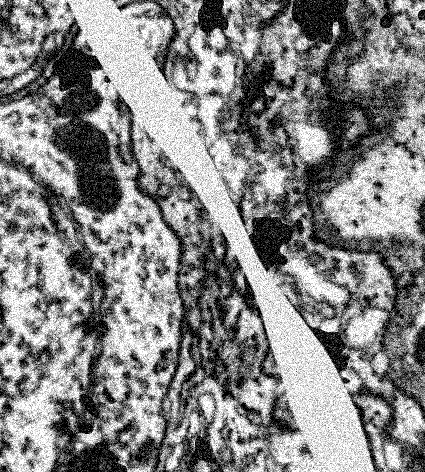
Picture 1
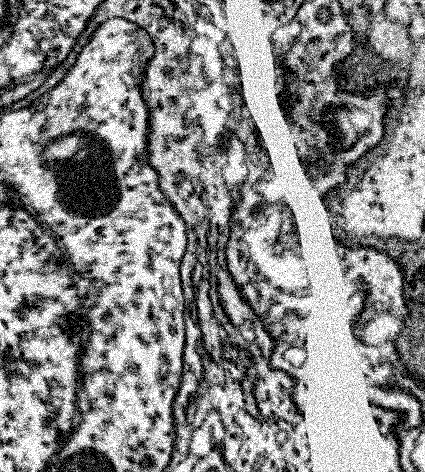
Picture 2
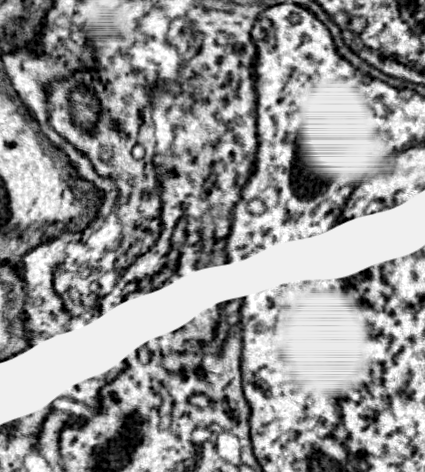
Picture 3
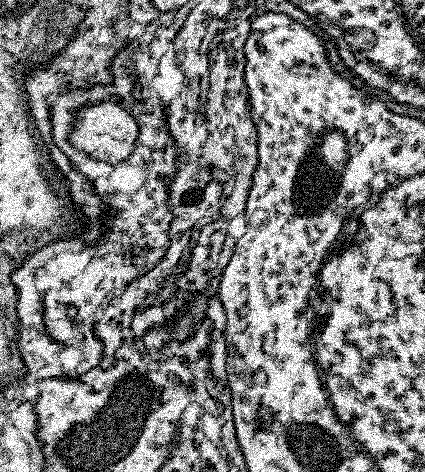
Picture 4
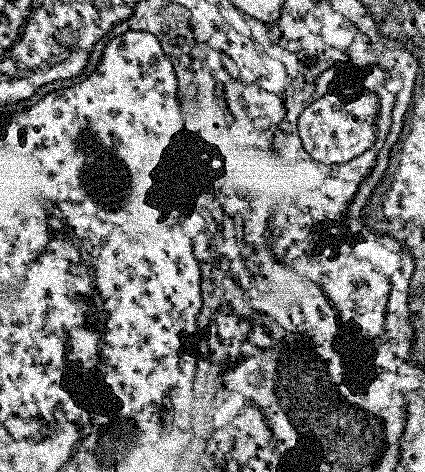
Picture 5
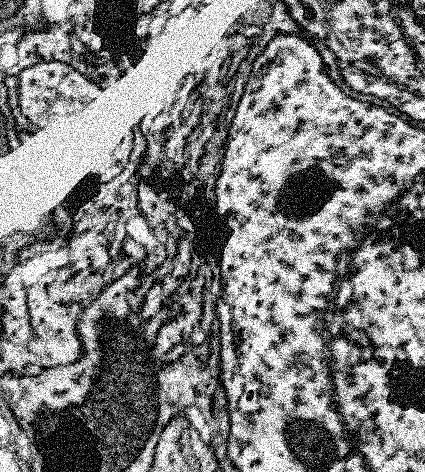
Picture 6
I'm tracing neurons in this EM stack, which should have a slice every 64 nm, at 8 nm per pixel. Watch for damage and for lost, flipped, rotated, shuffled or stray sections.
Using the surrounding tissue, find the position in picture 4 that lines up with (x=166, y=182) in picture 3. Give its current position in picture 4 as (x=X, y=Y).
(x=187, y=204)

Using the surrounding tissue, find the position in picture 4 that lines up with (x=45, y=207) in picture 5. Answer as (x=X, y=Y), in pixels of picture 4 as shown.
(x=364, y=216)

